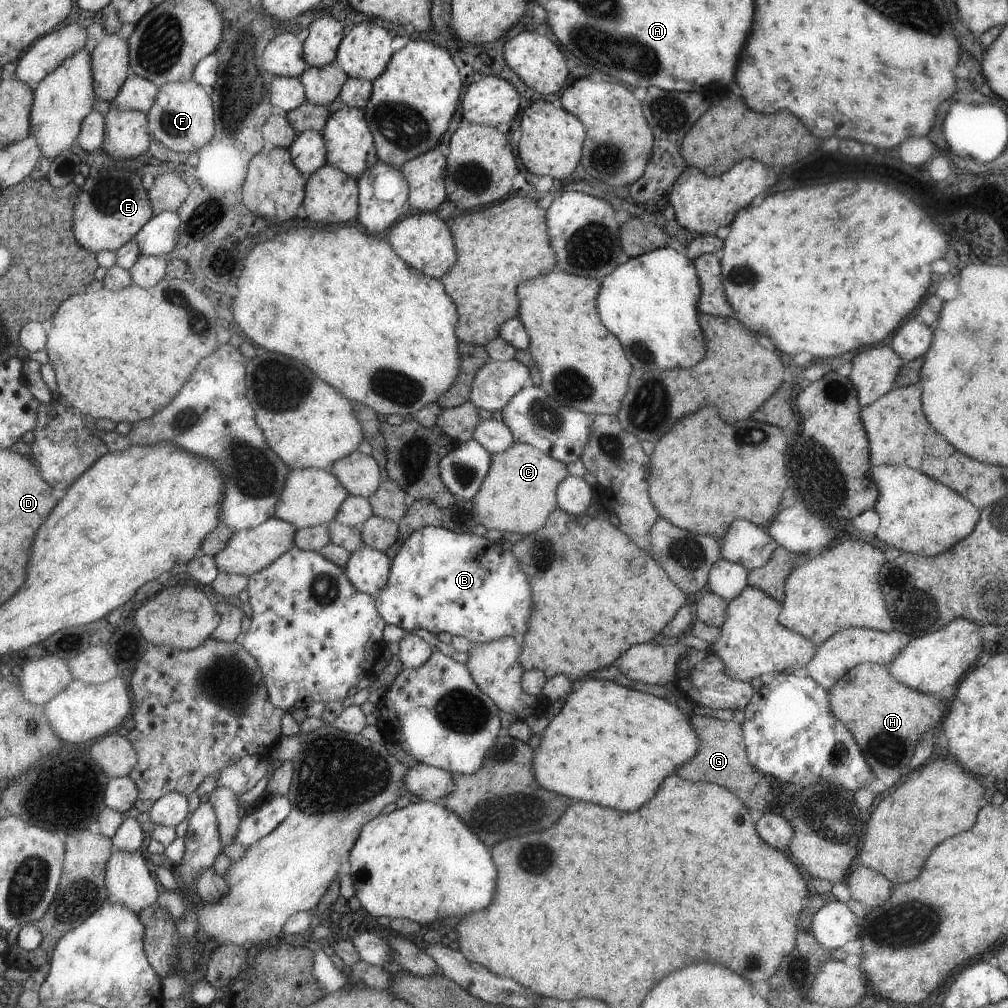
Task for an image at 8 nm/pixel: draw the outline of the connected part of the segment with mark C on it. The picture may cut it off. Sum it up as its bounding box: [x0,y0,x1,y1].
[471,443,567,533]

